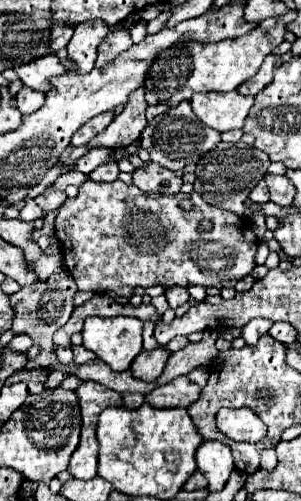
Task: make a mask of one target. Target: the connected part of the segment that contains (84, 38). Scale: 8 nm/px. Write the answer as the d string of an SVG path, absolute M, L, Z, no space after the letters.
M87 21L75 27L75 35L67 45L67 57L75 63L71 71L89 73L93 69L97 47L101 45L107 33L109 33L109 25L103 25L103 21Z

